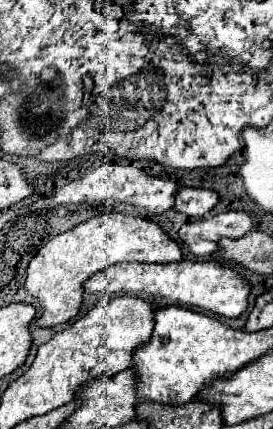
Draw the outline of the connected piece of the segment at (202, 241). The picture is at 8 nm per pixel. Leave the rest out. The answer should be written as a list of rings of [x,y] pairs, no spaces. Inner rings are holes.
[[[230,211],[182,225],[180,239],[196,257],[212,257],[220,249],[220,239],[240,239],[256,227],[256,217],[248,215],[246,211]]]

